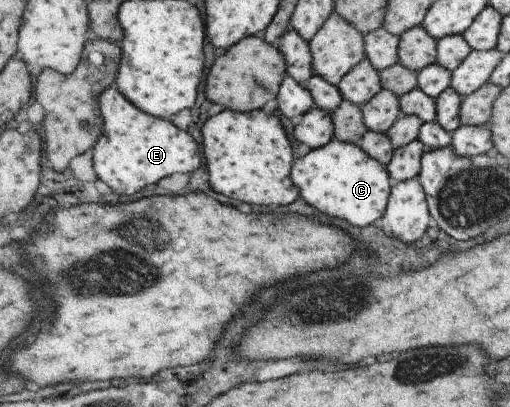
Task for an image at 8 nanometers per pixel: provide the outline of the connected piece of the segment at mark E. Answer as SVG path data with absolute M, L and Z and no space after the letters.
M117 86L107 89L102 94L100 107L104 118L104 133L93 148L94 169L97 177L111 188L114 188L115 193L135 194L147 184L155 184L163 176L169 176L173 172L191 172L191 170L195 170L203 164L197 142L189 136L189 133L179 130L167 119L155 118L139 110Z

